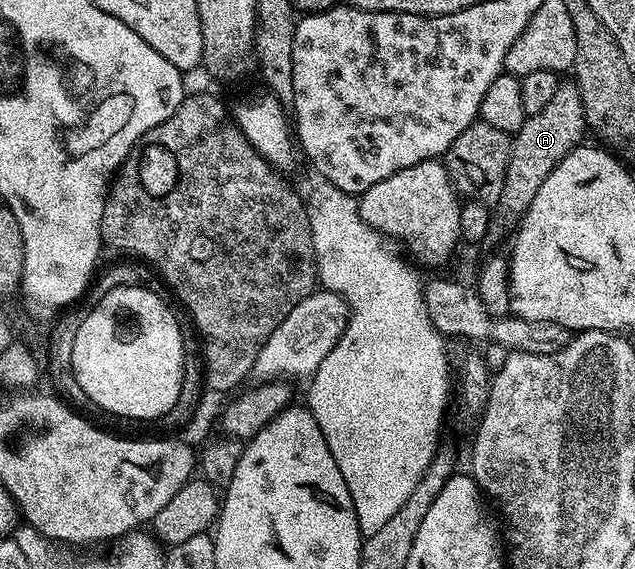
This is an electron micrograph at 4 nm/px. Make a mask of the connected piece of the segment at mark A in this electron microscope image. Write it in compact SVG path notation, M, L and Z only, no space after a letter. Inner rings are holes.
M563 81L556 88L556 96L552 96L552 104L538 120L527 117L526 123L519 128L517 134L520 140L512 140L510 144L510 159L504 176L504 188L500 192L500 200L496 203L496 210L504 217L510 218L513 214L525 215L529 210L532 200L536 200L536 192L540 192L540 184L548 180L552 168L564 160L564 156L571 154L583 141L582 133L587 133L586 113L582 97L577 85L573 81ZM568 112L574 114L568 116ZM574 118L574 120L570 120Z

